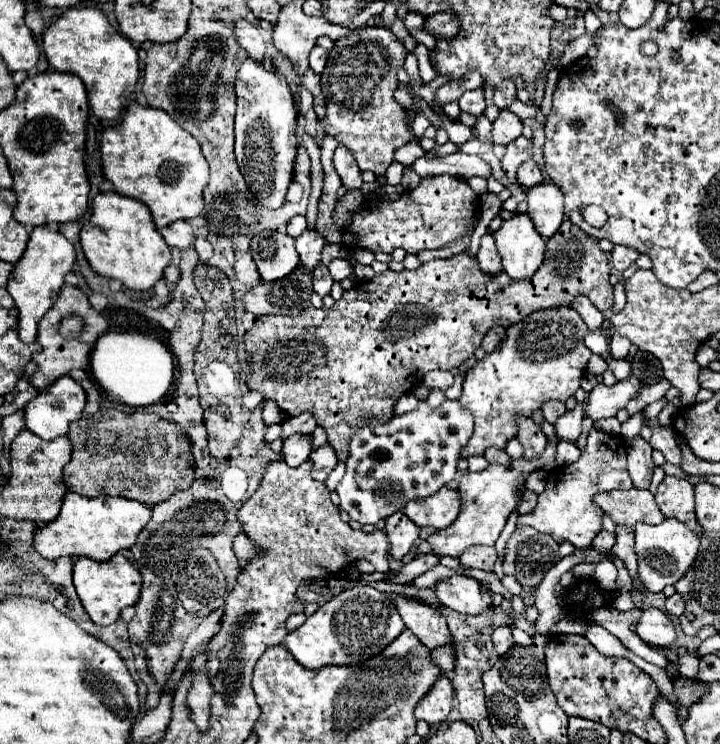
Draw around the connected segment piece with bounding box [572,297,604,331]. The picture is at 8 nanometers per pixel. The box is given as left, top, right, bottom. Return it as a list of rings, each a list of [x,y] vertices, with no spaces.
[[[576,297],[576,301],[572,303],[572,307],[580,313],[580,317],[584,319],[584,323],[588,325],[590,331],[596,331],[602,327],[604,315],[588,301],[588,297]]]

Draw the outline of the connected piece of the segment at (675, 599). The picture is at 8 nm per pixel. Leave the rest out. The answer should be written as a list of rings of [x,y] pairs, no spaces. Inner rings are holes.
[[[674,593],[672,597],[666,599],[666,611],[672,615],[678,615],[678,617],[684,613],[684,599],[680,593]]]

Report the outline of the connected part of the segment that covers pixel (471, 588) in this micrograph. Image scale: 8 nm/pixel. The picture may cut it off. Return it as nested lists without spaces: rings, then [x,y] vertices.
[[[464,575],[448,577],[436,583],[436,595],[448,609],[466,615],[480,615],[492,609],[492,593],[480,581]]]

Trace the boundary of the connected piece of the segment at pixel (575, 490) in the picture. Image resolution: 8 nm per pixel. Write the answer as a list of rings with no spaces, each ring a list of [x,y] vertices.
[[[592,429],[580,459],[566,467],[556,467],[556,471],[550,473],[546,489],[538,495],[536,509],[528,515],[520,515],[518,525],[530,525],[540,533],[548,533],[558,543],[564,539],[574,547],[588,547],[602,529],[604,517],[604,511],[592,501],[594,495],[613,489],[632,489],[632,481],[626,471],[626,447],[622,443],[626,441],[620,435],[608,435],[600,429]]]

